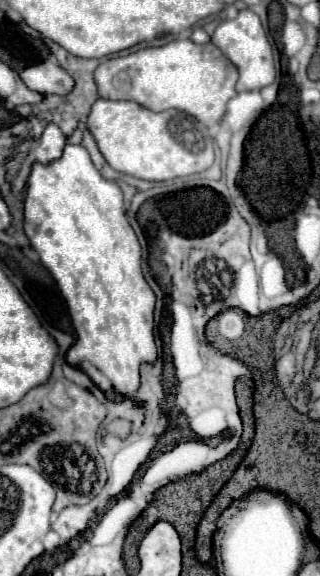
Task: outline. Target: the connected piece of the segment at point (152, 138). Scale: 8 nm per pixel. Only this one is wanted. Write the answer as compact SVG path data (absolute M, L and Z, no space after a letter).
M99 98L91 108L87 124L89 130L93 130L93 138L111 168L141 180L171 180L193 174L197 166L197 156L171 136L167 128L171 116L171 110L151 112L135 102Z

